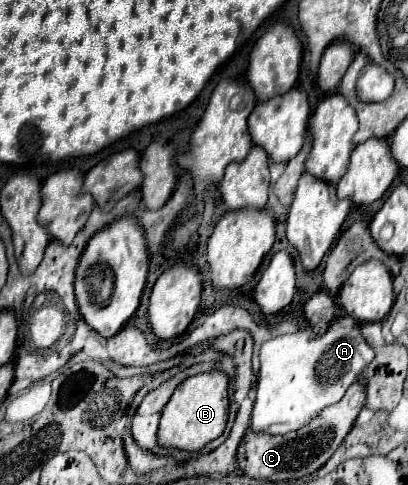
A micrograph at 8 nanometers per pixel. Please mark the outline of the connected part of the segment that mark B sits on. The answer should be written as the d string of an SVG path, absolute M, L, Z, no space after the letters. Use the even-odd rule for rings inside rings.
M209 371L209 373L187 377L173 391L169 403L165 405L165 411L161 413L161 423L157 431L159 443L175 449L199 451L209 441L217 439L227 425L227 413L229 413L227 383L229 377L223 371Z

